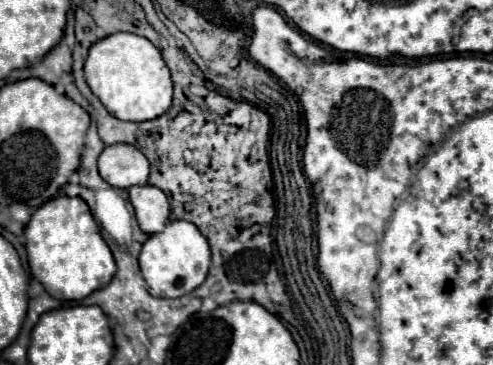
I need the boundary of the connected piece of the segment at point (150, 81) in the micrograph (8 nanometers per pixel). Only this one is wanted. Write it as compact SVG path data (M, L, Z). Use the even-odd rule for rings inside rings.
M117 32L97 40L85 60L85 80L103 106L119 120L145 122L161 116L171 106L173 80L159 52L147 38Z

